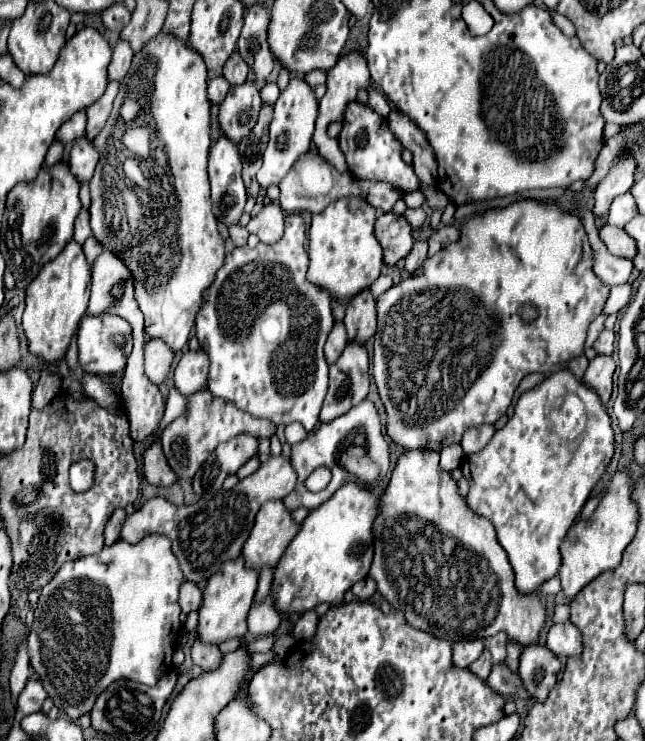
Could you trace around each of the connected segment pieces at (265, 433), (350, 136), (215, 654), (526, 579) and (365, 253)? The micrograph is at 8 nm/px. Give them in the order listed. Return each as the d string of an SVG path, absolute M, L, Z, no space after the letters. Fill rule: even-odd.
M203 388L203 390L187 396L187 410L161 432L161 446L163 446L163 454L165 454L171 470L177 474L177 478L193 478L195 472L199 470L199 466L215 450L215 446L219 446L221 442L235 438L243 432L255 434L257 438L271 438L271 436L275 436L275 424L247 416L241 410L237 410L235 406L231 406L229 402L223 402L221 398L211 396L211 392L207 388Z
M353 102L347 106L343 116L343 128L339 134L339 146L347 158L349 172L355 178L389 182L401 192L411 192L419 188L419 180L413 174L413 168L401 160L401 152L403 152L401 142L389 130L387 120L379 116L375 110L371 110L369 106L359 102Z
M199 638L193 642L191 646L191 658L193 658L193 664L201 666L203 670L211 670L215 666L219 666L221 662L221 652L217 648L217 644L205 644L201 642Z
M563 368L523 392L505 428L497 430L481 452L467 456L461 465L463 476L469 480L467 508L495 526L497 540L501 548L507 550L515 570L515 588L521 594L535 592L539 584L557 574L561 566L561 542L593 486L605 474L613 450L611 420L599 394ZM569 390L581 398L589 418L577 448L569 448L569 442L559 440L549 430L547 420L551 400Z
M347 196L331 202L327 210L313 216L309 228L309 272L307 278L319 288L327 288L333 298L351 300L369 288L381 272L381 246L373 236L375 208L361 196Z

